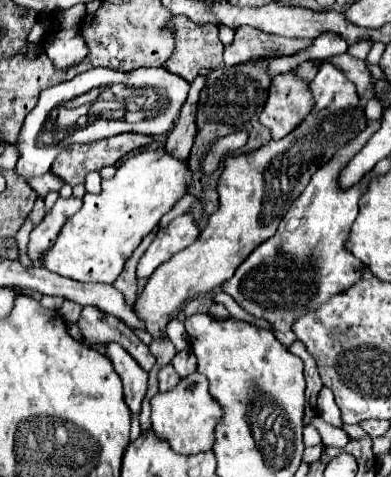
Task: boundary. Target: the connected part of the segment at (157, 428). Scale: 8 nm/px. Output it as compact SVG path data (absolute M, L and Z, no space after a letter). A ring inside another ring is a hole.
M199 372L189 378L179 380L179 384L169 392L159 392L151 400L151 422L153 432L159 440L169 442L171 450L177 454L197 454L207 452L213 446L213 430L221 420L221 408L209 398L207 378Z

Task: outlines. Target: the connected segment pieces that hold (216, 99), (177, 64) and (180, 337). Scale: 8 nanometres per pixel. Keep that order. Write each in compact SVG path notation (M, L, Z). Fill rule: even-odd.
M273 58L267 60L257 60L257 62L249 62L249 64L241 64L241 66L231 66L231 68L223 68L223 70L213 70L201 90L199 102L197 102L197 134L195 134L195 142L189 154L189 170L193 172L193 180L189 186L189 194L197 196L201 202L201 210L203 214L213 214L213 210L217 210L217 192L215 192L215 182L217 178L209 176L203 180L203 174L199 170L199 158L203 156L203 152L209 148L209 144L219 138L219 136L227 136L231 132L237 130L245 130L249 132L249 140L243 146L243 152L251 152L259 146L263 146L265 142L271 140L271 134L267 128L261 128L259 124L259 114L265 106L265 98L269 92L269 74L265 72L267 64ZM201 146L205 146L205 150L201 150Z
M185 16L171 18L175 50L165 68L187 82L193 82L199 68L223 68L223 44L217 26L197 26Z
M173 318L173 322L169 320L169 324L167 324L167 338L169 338L169 342L173 342L173 346L175 346L177 352L181 352L183 348L189 346L183 322L179 322L177 318Z

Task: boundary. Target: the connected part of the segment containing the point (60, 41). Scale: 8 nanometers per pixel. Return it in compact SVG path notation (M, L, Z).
M79 28L59 30L57 34L47 38L47 56L57 70L67 70L79 64L81 60L85 60L87 54L89 50Z

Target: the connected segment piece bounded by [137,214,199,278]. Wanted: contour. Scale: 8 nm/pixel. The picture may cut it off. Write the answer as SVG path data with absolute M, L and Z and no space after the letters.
M183 214L175 218L169 226L159 228L155 240L151 242L151 246L145 250L137 264L137 278L149 278L157 266L161 266L173 254L193 244L197 240L197 234L199 234L197 220L189 214Z

